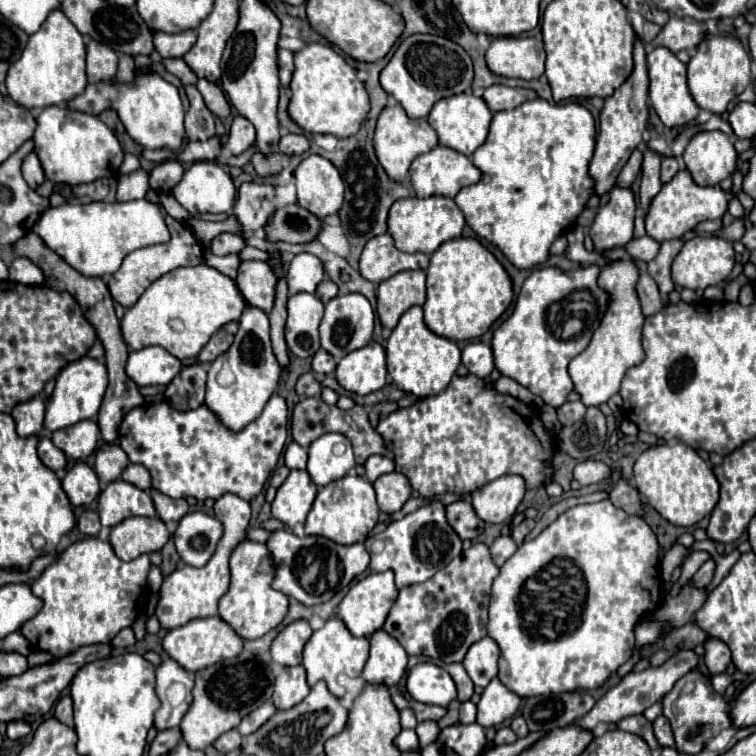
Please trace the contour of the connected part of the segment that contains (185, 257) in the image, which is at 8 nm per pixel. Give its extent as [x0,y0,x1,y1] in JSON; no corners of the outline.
[107,217,203,309]

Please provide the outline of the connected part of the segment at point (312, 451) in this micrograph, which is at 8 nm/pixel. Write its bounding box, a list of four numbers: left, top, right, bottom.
[307,433,355,487]

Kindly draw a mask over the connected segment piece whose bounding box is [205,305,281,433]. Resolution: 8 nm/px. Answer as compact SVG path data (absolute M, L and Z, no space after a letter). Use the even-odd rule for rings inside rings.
M247 305L239 319L239 331L235 335L233 345L209 365L205 405L209 407L209 411L215 413L215 417L219 417L219 421L229 431L237 433L261 415L265 403L269 401L269 397L275 393L279 385L279 377L281 377L281 365L271 349L267 313ZM223 369L231 373L227 383L219 381L219 373Z

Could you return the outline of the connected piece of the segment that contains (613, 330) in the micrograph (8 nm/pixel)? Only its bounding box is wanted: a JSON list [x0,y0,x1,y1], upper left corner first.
[569,259,645,407]

